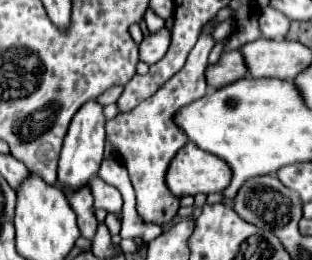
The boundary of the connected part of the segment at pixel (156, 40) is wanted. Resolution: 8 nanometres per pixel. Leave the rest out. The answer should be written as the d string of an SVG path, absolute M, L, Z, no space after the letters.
M163 27L157 33L149 33L147 37L143 37L139 47L139 57L147 65L153 65L167 53L169 45L171 45L171 29Z

